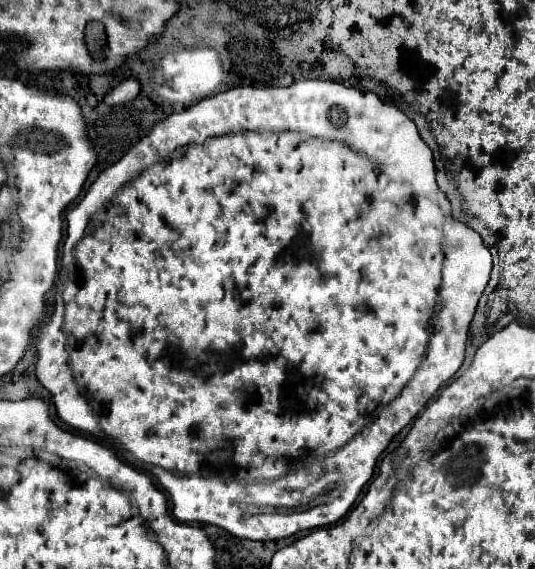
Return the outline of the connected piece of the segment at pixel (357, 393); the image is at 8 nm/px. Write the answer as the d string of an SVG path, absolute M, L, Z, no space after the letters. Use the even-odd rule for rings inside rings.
M334 55L334 65L336 65L336 69L338 69L338 79L307 79L307 80L299 80L294 83L294 85L290 85L290 87L254 87L254 85L239 85L234 87L234 89L228 89L228 91L224 91L224 93L218 93L218 95L214 95L214 97L206 97L206 99L202 99L202 101L198 101L196 105L192 105L192 107L188 107L188 109L184 109L182 113L172 113L170 117L166 117L166 119L162 119L162 121L158 121L158 123L154 123L154 127L150 129L150 133L146 135L146 137L142 137L120 161L116 161L114 165L110 165L108 169L104 169L104 171L100 171L100 175L96 177L96 181L88 187L88 191L86 191L86 195L74 205L74 207L70 207L68 209L68 213L66 213L66 239L64 239L64 245L62 245L62 256L61 256L61 271L58 274L58 280L55 285L54 294L54 307L52 307L52 313L50 313L50 317L46 319L46 321L42 321L40 323L40 327L38 327L38 333L36 333L36 339L34 339L34 345L36 345L36 353L38 353L38 361L36 361L36 377L38 377L38 381L52 393L52 397L54 397L54 405L56 405L56 413L58 413L58 417L68 425L68 427L72 427L72 429L78 429L78 431L82 431L82 433L88 433L88 435L102 435L102 431L108 435L108 437L112 437L112 439L116 439L120 445L124 445L128 451L134 451L134 455L140 459L140 461L144 461L144 463L150 463L148 467L146 467L146 471L150 471L154 477L156 477L156 481L158 481L158 485L162 487L162 489L166 489L168 491L168 495L170 495L170 501L172 501L172 513L174 513L174 517L178 519L178 521L182 521L182 523L208 523L208 525L216 525L216 527L220 527L220 529L224 529L224 531L228 531L230 535L234 535L234 537L238 537L238 539L250 539L250 541L270 541L270 539L282 539L282 537L290 537L290 535L294 535L294 533L300 533L300 531L310 531L310 529L318 529L318 527L326 527L326 525L334 525L336 521L340 521L348 511L350 511L350 507L354 505L354 501L356 501L356 497L360 495L360 491L362 491L362 487L370 481L370 477L374 475L374 467L376 467L376 459L380 457L380 453L388 447L388 443L392 441L392 437L394 435L398 435L424 407L426 407L426 403L436 395L436 391L460 369L460 365L462 365L462 361L464 361L464 349L466 349L466 339L468 339L468 327L470 327L470 321L472 321L472 317L474 317L474 311L476 311L476 305L478 305L478 299L480 299L480 295L482 295L482 291L484 291L484 287L488 285L488 281L490 281L490 271L492 271L492 255L490 255L490 251L488 251L488 247L486 247L486 243L482 241L482 237L474 231L474 229L470 229L468 225L464 225L464 223L460 223L460 221L456 221L456 219L452 219L452 217L448 217L448 221L444 223L444 215L442 215L442 211L444 213L450 213L450 201L446 199L446 195L438 189L438 185L436 185L436 177L434 177L434 161L432 161L432 151L430 151L430 147L422 141L422 137L420 137L420 133L418 133L418 129L416 129L416 125L414 125L414 121L412 119L408 119L398 107L394 107L392 103L386 103L386 101L382 101L377 94L381 97L391 99L391 96L388 92L387 87L380 83L380 81L376 81L376 79L372 79L372 77L364 77L362 81L358 81L358 85L356 87L350 87L352 85L352 79L358 79L356 77L356 73L354 73L354 65L348 65L348 63L340 63L338 65L338 61L336 61L336 55ZM432 193L436 193L436 197L438 197L438 203L436 201L430 201L428 197L432 197ZM114 195L114 201L112 201L112 205L114 207L110 207L108 209L108 217L104 219L104 223L100 223L100 225L92 225L90 229L88 229L88 223L90 223L90 217L100 209L100 207L104 207L108 201L110 201L110 197ZM268 217L270 219L274 219L276 223L274 225L268 225ZM316 229L320 229L324 235L320 235L320 251L318 251L318 247L314 247L314 237L312 237L312 233L316 231ZM114 319L126 319L128 323L126 323L126 331L124 331L124 327L120 327L118 323L114 323ZM330 451L336 451L332 457L328 457L328 459L324 459L324 461L316 461L312 467L308 467L308 469L304 469L304 471L300 471L300 473L296 473L296 475L288 475L292 469L296 469L296 465L298 463L302 463L302 461L306 461L306 459L316 459L316 457L324 457L324 455L328 455ZM196 473L200 473L200 475L216 475L216 477L220 477L220 479L234 479L234 481L246 481L246 483L252 483L252 485L242 485L240 483L240 489L242 489L242 493L246 495L246 503L250 503L252 507L260 507L260 515L248 515L248 517L244 517L244 513L242 513L242 509L240 509L240 505L236 503L236 499L234 499L234 495L232 495L232 489L230 489L230 485L226 485L226 483L222 483L222 481L218 481L218 479L208 479L208 477L186 477L186 475L196 475ZM326 483L328 485L332 485L334 483L334 487L332 487L332 501L330 503L326 503Z

